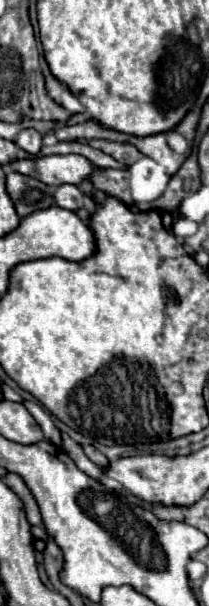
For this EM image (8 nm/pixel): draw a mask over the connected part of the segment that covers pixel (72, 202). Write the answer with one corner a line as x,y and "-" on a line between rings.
62,184
62,186
58,186
56,192
54,192
56,204
58,204
60,208
72,210
72,212
76,212
76,210
80,210
80,208
84,206
84,200
82,200
82,198
84,198
82,192
80,192
76,186
72,186
72,184

